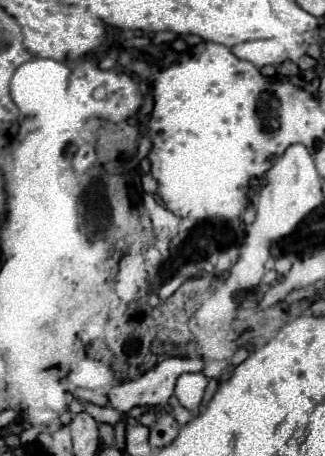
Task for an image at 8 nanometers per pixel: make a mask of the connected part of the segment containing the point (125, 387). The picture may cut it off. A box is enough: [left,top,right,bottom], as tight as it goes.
[106,356,204,414]

